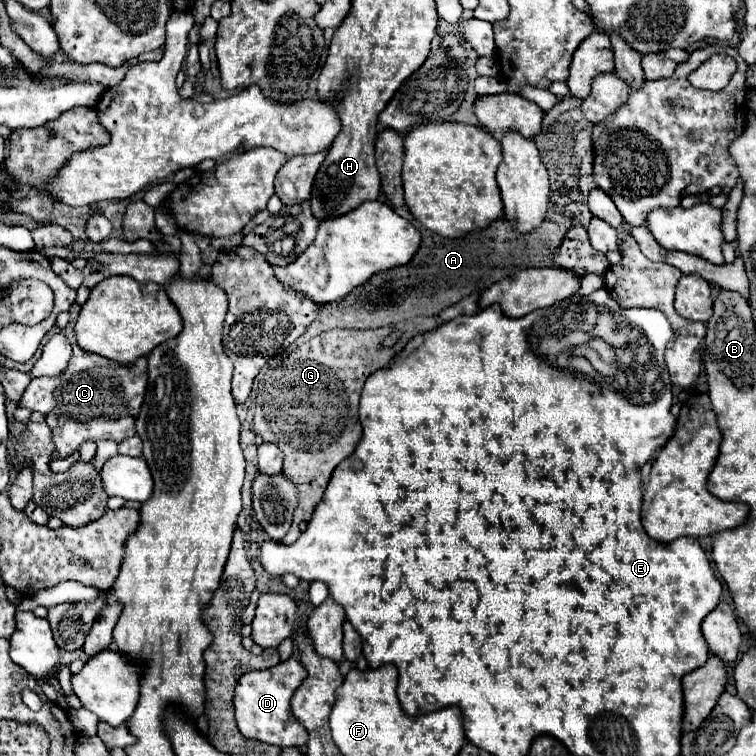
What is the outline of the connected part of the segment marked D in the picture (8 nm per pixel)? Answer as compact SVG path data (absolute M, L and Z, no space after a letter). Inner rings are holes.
M293 656L285 662L279 662L273 668L251 670L243 674L237 682L235 698L233 698L239 732L245 738L261 740L265 744L275 744L279 748L307 744L307 730L305 726L301 726L301 722L297 722L297 718L293 718L291 704L289 704L293 692L299 688L305 676L307 676L305 666Z

